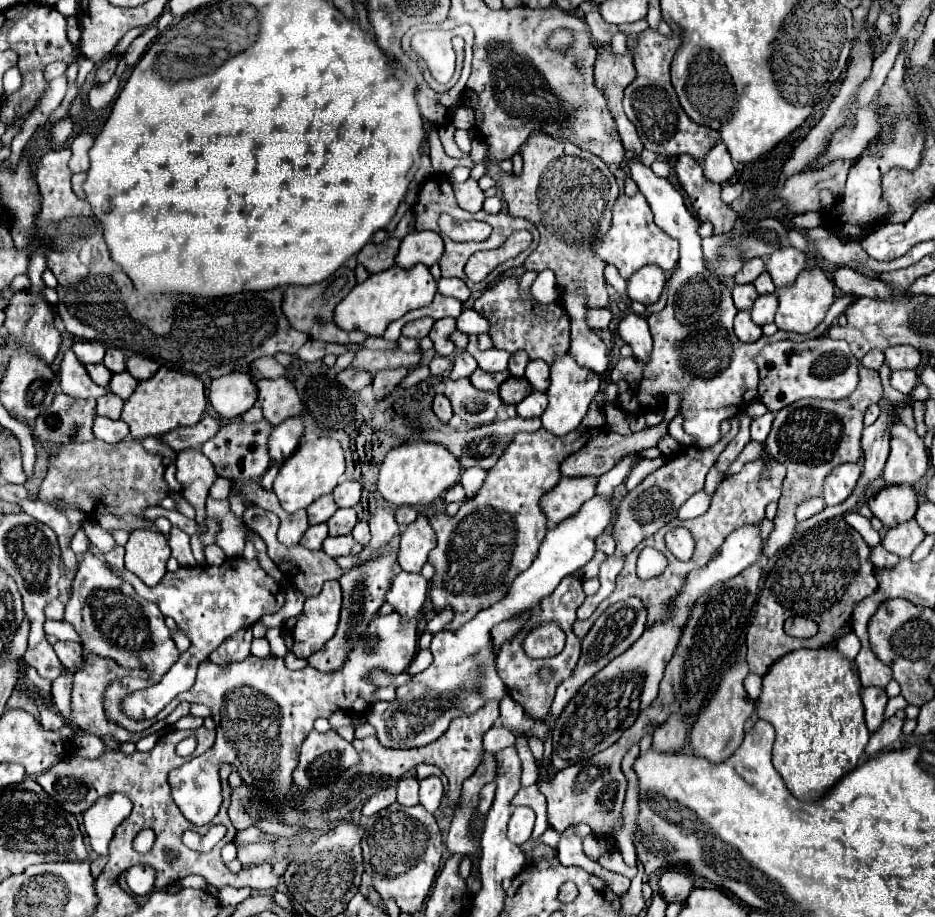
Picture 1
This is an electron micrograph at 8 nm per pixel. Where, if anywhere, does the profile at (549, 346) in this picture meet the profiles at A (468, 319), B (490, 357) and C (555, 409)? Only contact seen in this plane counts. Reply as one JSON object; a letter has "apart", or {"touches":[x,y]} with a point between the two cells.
{"A":{"touches":[485,318]},"B":{"touches":[503,349]},"C":{"touches":[559,357]}}

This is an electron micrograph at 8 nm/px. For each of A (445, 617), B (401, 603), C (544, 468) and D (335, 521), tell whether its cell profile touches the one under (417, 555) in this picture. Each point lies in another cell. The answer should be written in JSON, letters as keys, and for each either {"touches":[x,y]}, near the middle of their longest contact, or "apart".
{"A":"apart","B":{"touches":[407,571]},"C":{"touches":[435,534]},"D":"apart"}

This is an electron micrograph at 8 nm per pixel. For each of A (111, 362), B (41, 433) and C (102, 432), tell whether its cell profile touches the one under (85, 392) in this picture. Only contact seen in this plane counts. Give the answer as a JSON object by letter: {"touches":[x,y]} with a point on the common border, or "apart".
{"A":"apart","B":{"touches":[75,397]},"C":"apart"}

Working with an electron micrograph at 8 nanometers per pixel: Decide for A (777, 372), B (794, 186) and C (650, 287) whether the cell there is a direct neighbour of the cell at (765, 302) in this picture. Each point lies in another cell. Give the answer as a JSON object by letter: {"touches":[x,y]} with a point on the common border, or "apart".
{"A":"apart","B":"apart","C":"apart"}

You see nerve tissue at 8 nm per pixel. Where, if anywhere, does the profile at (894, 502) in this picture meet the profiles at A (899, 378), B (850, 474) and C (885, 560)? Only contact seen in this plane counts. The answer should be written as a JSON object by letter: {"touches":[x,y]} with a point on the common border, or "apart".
{"A":"apart","B":"apart","C":"apart"}

